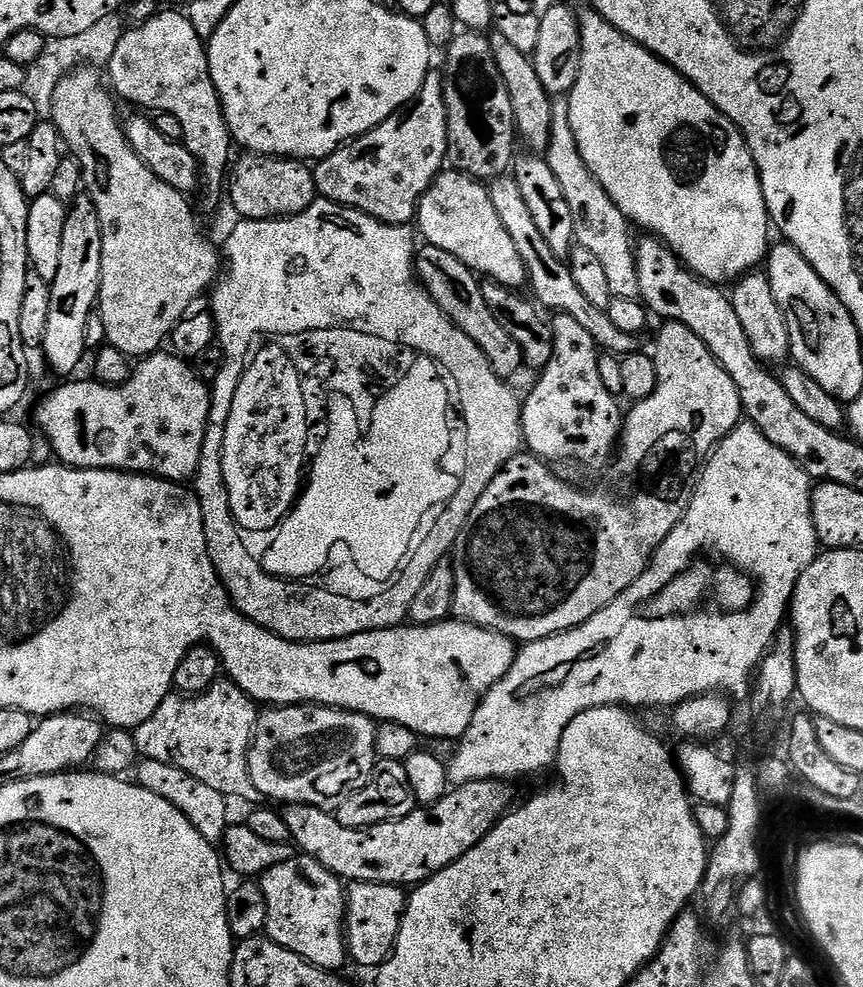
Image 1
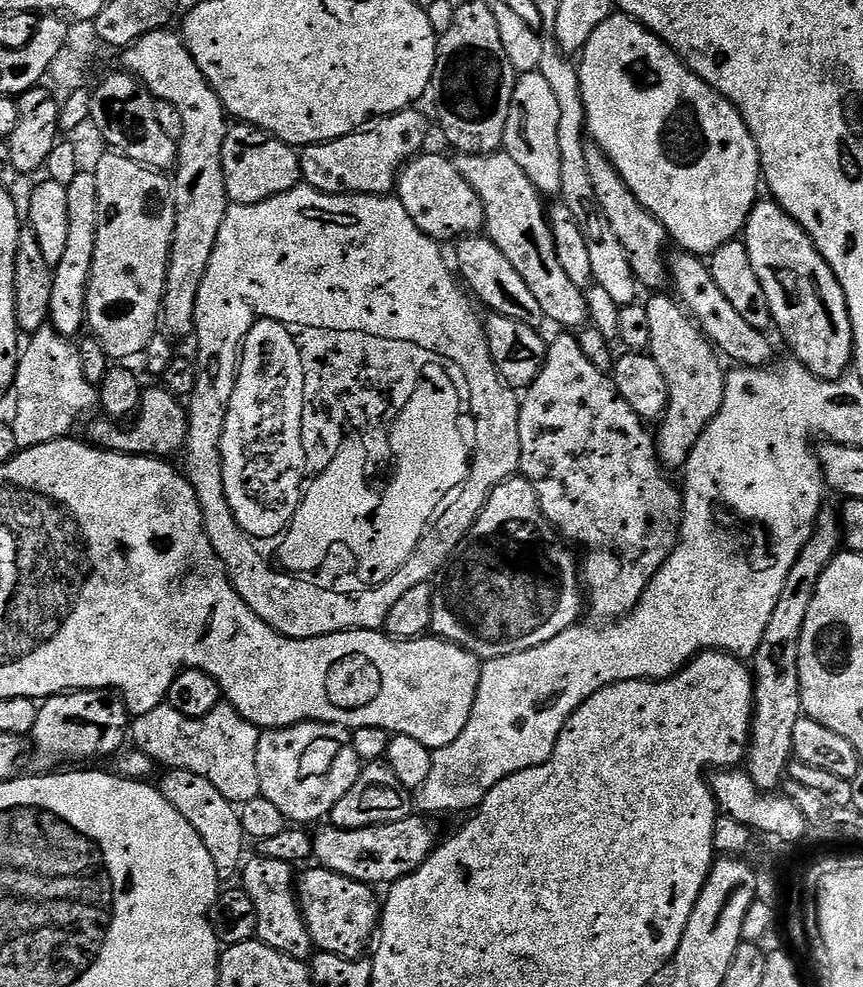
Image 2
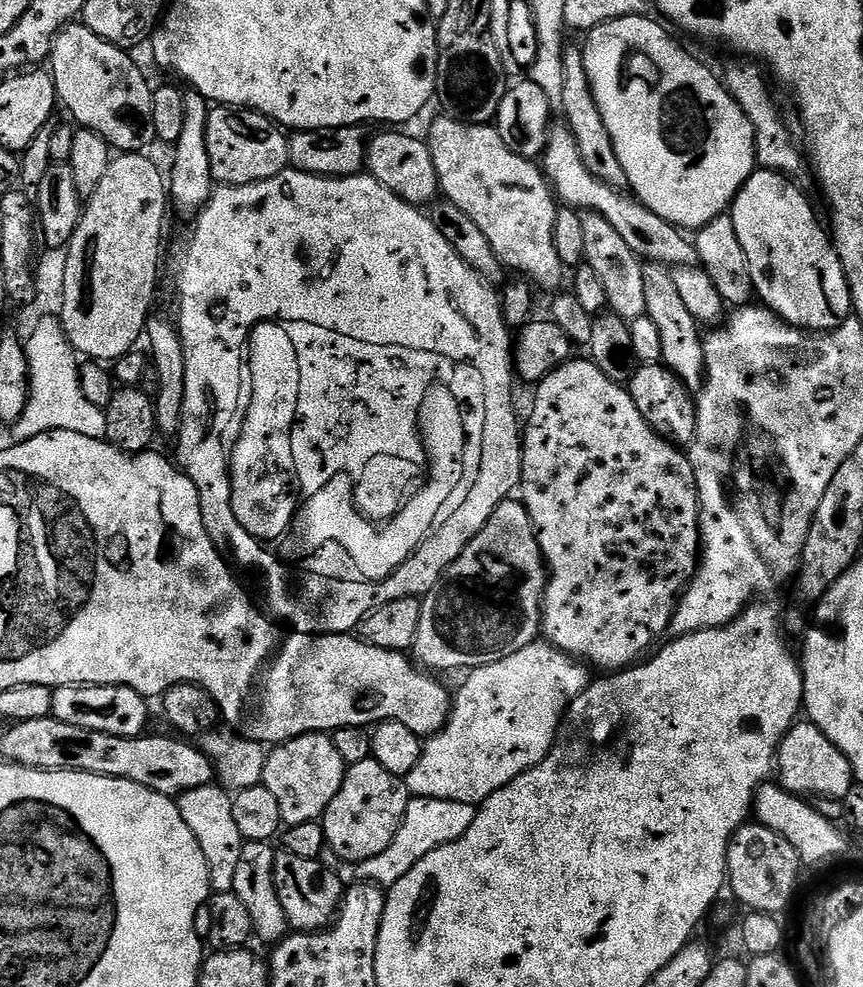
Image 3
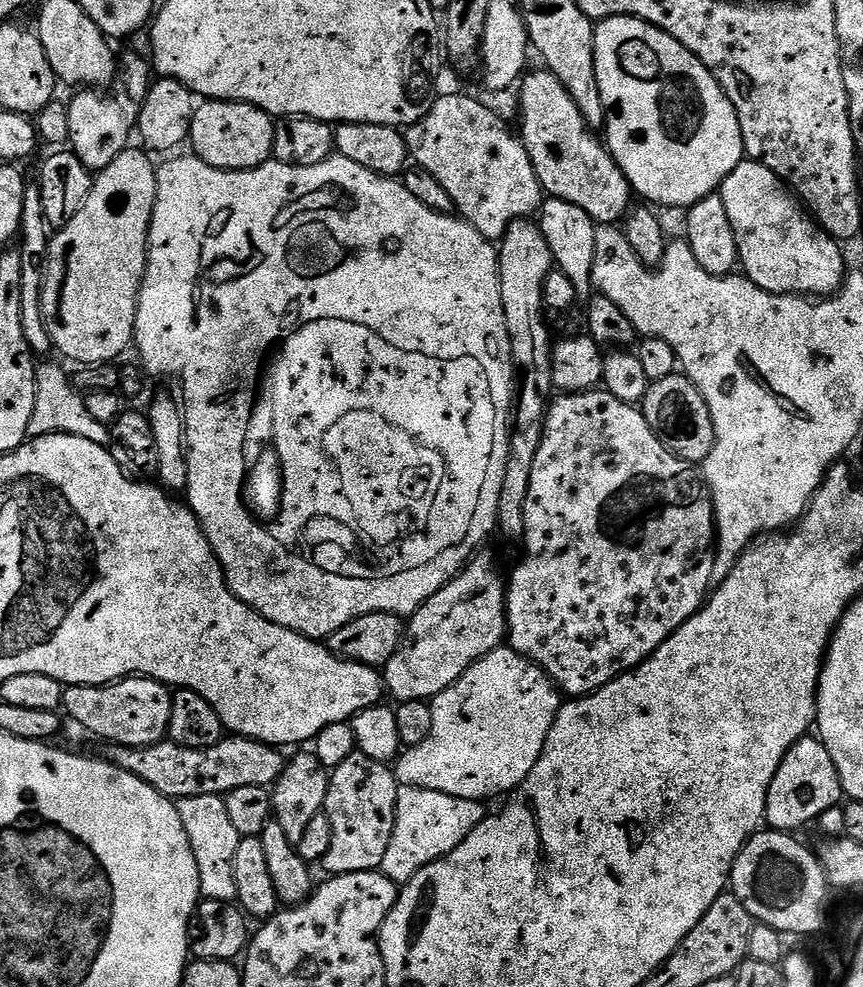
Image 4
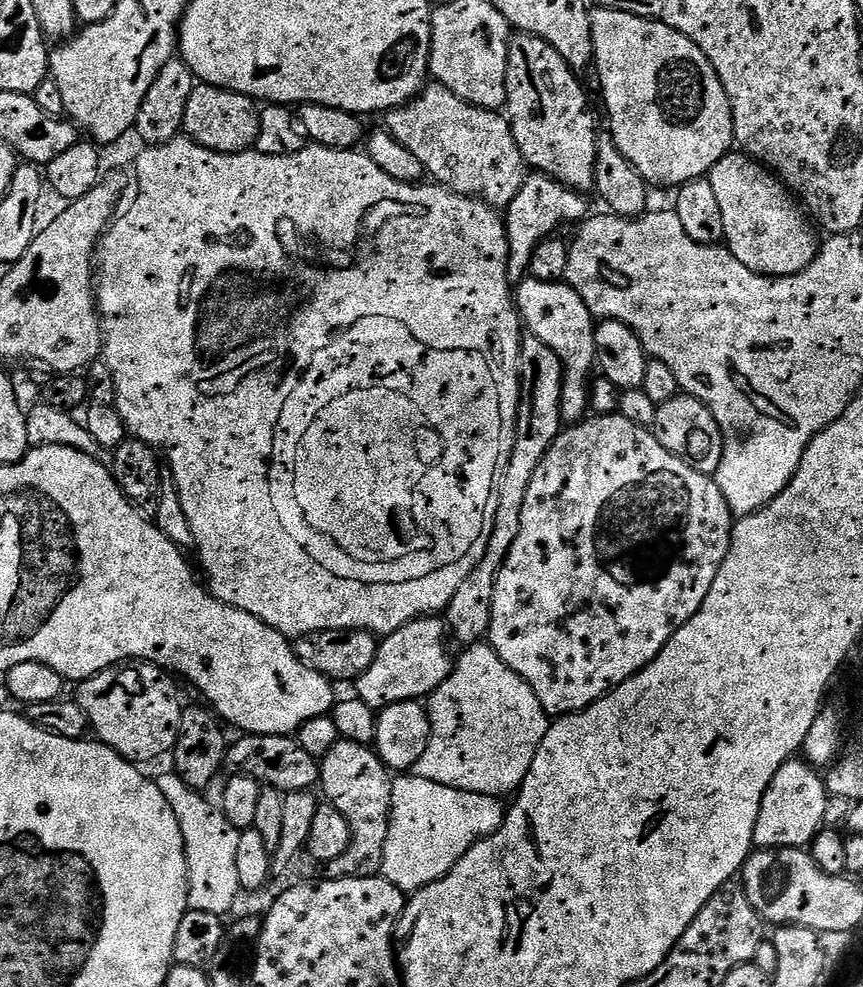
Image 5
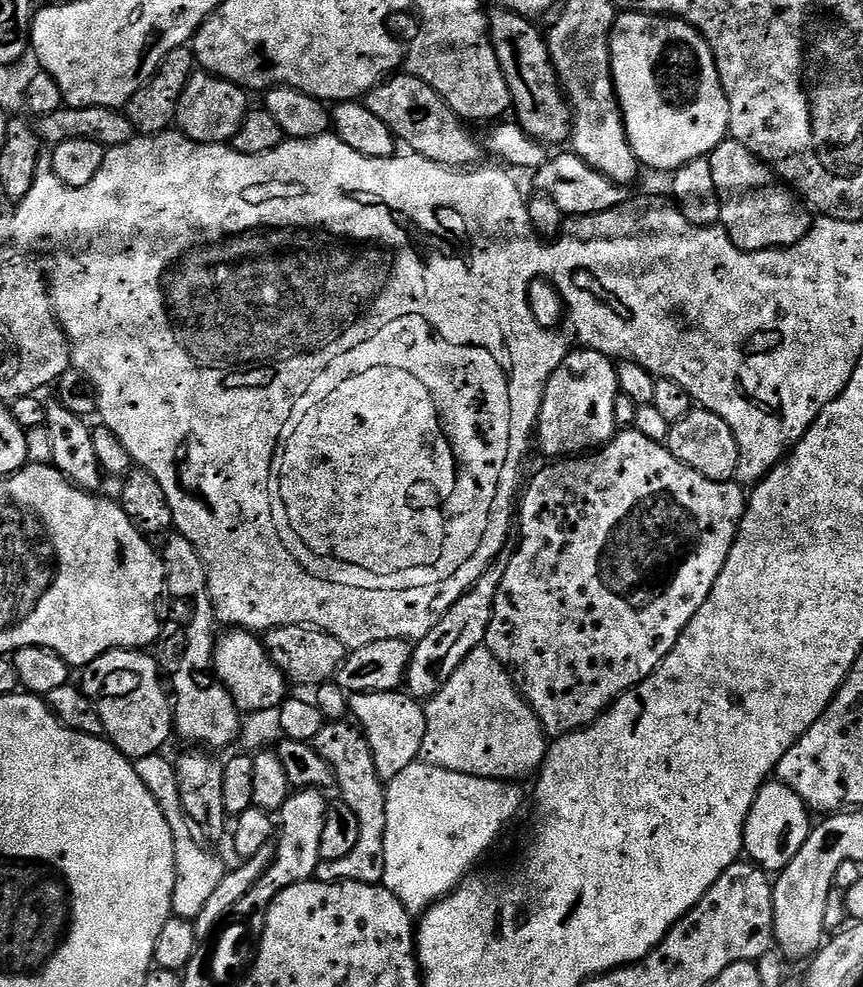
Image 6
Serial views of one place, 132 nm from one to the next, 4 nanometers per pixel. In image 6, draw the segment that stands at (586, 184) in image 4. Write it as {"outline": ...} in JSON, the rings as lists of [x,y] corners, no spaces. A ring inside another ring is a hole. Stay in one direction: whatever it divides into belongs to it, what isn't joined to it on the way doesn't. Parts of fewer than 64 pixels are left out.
{"outline":[[[496,10],[488,16],[488,32],[492,36],[494,54],[498,54],[498,62],[502,66],[502,74],[510,86],[512,108],[516,116],[515,123],[526,130],[528,134],[539,140],[545,146],[560,144],[569,139],[572,134],[572,108],[568,104],[568,97],[560,86],[560,79],[556,76],[556,68],[548,53],[548,42],[543,31],[535,28],[533,21],[527,16],[520,16],[517,12]]]}

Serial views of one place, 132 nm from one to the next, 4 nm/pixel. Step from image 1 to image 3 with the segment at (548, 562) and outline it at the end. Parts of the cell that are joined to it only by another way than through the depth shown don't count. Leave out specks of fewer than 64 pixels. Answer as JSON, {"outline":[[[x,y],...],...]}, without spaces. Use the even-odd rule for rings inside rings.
{"outline":[[[648,262],[643,265],[642,271],[644,273],[644,297],[646,298],[644,311],[650,318],[650,322],[658,325],[658,334],[662,334],[663,363],[689,390],[699,389],[706,375],[701,325],[697,324],[690,310],[686,310],[681,296],[678,295],[678,289],[674,286],[674,280],[670,278],[665,268],[660,264]],[[509,498],[501,502],[498,510],[490,514],[486,526],[474,539],[462,550],[459,558],[448,567],[447,572],[440,578],[440,583],[427,593],[422,600],[422,622],[418,624],[418,634],[414,646],[410,650],[415,663],[421,669],[427,670],[432,674],[440,672],[456,672],[459,668],[471,670],[473,668],[485,668],[490,666],[490,662],[502,662],[502,658],[510,658],[510,654],[518,654],[518,650],[526,650],[526,646],[537,643],[538,637],[542,632],[542,605],[544,602],[544,587],[548,584],[548,569],[544,562],[544,555],[536,541],[536,528],[532,525],[530,514],[524,508],[519,499]]]}

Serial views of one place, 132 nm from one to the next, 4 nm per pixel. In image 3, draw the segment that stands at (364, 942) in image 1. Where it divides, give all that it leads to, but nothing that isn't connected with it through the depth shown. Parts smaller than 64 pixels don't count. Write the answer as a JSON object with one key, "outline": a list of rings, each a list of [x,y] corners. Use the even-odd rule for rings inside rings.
{"outline":[[[283,850],[277,851],[272,867],[274,890],[289,925],[296,932],[322,932],[335,921],[340,911],[340,901],[344,898],[346,884],[343,884],[320,860],[298,858]]]}

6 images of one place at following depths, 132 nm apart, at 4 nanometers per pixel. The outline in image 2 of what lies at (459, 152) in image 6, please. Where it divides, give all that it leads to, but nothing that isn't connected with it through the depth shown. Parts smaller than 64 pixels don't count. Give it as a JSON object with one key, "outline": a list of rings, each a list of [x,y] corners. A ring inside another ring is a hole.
{"outline":[[[506,154],[491,156],[461,155],[455,161],[456,169],[470,182],[472,189],[480,195],[484,204],[484,225],[487,239],[493,240],[510,258],[514,270],[522,274],[526,286],[538,298],[545,317],[556,324],[561,324],[564,330],[580,330],[589,323],[588,297],[570,277],[562,270],[562,262],[558,262],[558,254],[552,237],[552,227],[548,224],[546,204],[536,187],[522,174],[522,166],[514,162]]]}

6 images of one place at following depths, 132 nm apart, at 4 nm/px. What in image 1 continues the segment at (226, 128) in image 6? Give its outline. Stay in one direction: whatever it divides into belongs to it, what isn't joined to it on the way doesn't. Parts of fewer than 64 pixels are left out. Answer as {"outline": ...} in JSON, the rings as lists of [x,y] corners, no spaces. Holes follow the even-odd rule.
{"outline":[[[244,154],[244,157],[238,160],[235,161],[230,172],[230,196],[232,192],[232,208],[237,212],[237,217],[245,220],[270,220],[297,216],[307,210],[318,198],[314,171],[303,160],[289,160],[287,156],[257,156],[255,154]]]}

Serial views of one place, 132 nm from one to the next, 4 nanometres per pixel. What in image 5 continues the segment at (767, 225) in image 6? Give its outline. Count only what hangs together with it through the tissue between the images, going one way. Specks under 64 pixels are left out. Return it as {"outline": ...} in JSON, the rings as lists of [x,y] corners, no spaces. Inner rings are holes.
{"outline":[[[732,150],[712,167],[706,178],[714,186],[718,207],[722,209],[723,243],[742,266],[750,266],[750,270],[763,276],[797,276],[814,262],[821,241],[816,240],[817,229],[809,213],[788,185],[760,161],[743,151]]]}

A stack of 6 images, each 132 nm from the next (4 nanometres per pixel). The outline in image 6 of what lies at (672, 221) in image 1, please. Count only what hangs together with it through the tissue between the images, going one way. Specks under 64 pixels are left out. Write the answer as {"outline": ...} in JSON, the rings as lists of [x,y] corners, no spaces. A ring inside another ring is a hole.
{"outline":[[[621,11],[610,42],[614,86],[624,115],[630,146],[645,169],[675,173],[686,162],[711,156],[729,135],[730,106],[718,74],[718,66],[704,35],[684,20],[647,12]]]}

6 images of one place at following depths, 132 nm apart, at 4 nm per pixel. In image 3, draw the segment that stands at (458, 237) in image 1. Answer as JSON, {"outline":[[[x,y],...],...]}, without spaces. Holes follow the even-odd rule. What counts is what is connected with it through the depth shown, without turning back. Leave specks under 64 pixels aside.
{"outline":[[[384,130],[381,136],[376,136],[367,141],[366,144],[366,168],[379,184],[386,186],[386,190],[390,190],[394,194],[398,194],[407,204],[415,204],[417,206],[428,206],[437,199],[438,189],[440,187],[440,179],[436,177],[434,170],[434,162],[432,155],[428,149],[427,143],[423,139],[420,140],[416,136],[403,136],[400,130]]]}

